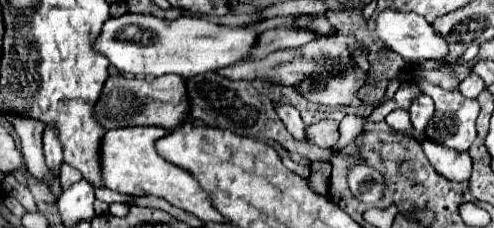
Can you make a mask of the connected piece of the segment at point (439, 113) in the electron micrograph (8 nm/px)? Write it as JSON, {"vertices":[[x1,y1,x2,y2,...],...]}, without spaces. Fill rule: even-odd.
{"vertices":[[418,83,418,87,430,95,436,105,436,113,424,135,456,151,466,151,476,137,478,101,464,97,460,91,446,91,430,83]]}

